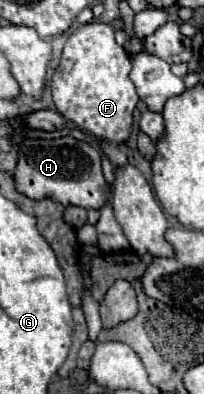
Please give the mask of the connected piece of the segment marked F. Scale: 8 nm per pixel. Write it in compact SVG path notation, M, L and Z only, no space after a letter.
M91 22L73 32L63 48L61 62L51 78L51 90L57 110L83 132L123 144L131 134L133 110L139 102L135 84L129 80L131 58L115 42L109 24Z

